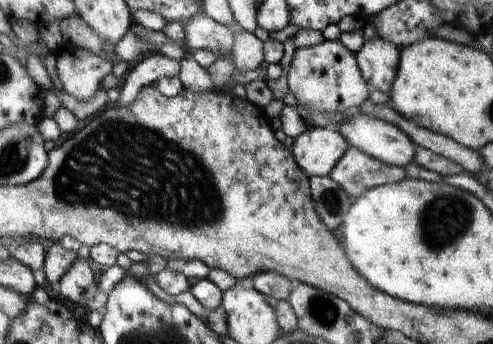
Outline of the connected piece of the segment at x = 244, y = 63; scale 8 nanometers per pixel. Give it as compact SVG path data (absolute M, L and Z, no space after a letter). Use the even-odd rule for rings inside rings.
M248 31L235 32L231 58L239 72L255 69L264 60L263 42Z

